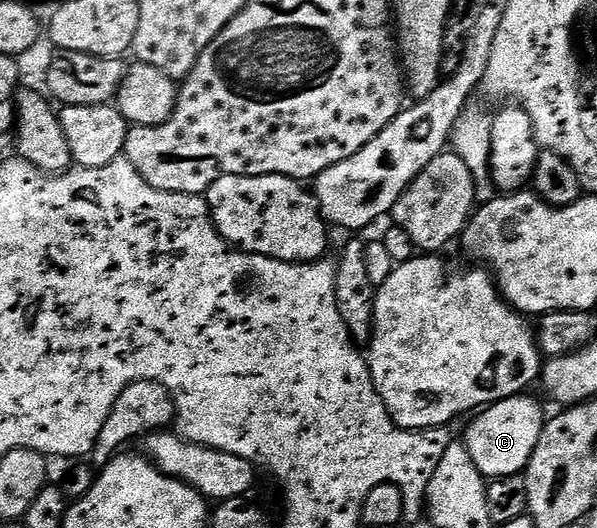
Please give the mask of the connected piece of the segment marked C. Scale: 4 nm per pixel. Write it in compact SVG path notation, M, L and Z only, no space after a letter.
M530 393L513 395L491 403L490 406L481 408L469 420L471 423L467 425L464 436L466 451L472 457L476 469L480 469L487 480L521 475L536 449L536 441L540 441L540 433L547 418L547 412L542 412L541 405Z

